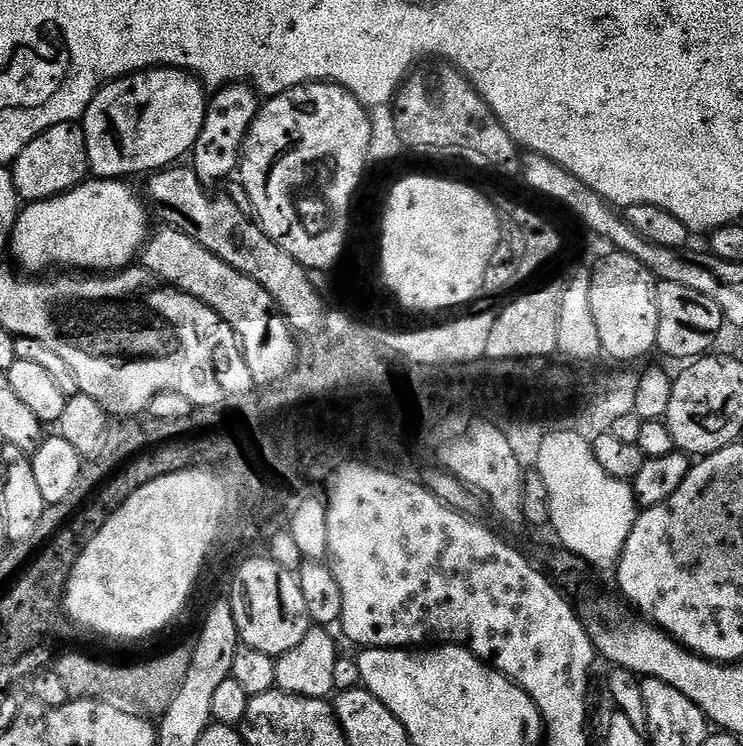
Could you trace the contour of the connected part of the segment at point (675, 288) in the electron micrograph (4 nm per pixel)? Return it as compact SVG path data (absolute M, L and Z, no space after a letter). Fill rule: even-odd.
M659 282L656 285L658 298L658 338L656 348L664 356L672 360L691 362L713 351L712 343L726 328L724 311L714 298L706 298L706 294L698 294L698 290L689 290L675 282Z

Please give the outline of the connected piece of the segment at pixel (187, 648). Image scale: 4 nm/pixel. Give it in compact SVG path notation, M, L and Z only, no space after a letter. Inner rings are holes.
M191 643L180 644L165 656L156 656L145 664L128 664L125 668L120 664L103 664L80 652L68 652L57 658L54 671L62 686L66 686L66 694L73 700L101 700L114 706L114 710L122 710L122 714L159 718L170 702L174 702L174 694L178 694L186 678L186 670L190 670L192 650Z

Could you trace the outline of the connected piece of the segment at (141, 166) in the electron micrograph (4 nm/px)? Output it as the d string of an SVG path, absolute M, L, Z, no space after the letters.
M145 68L142 72L132 72L103 84L84 111L82 121L91 175L96 178L132 178L128 176L136 176L139 172L151 174L183 161L180 159L191 153L198 142L198 134L202 134L207 109L208 96L203 83L182 68Z

